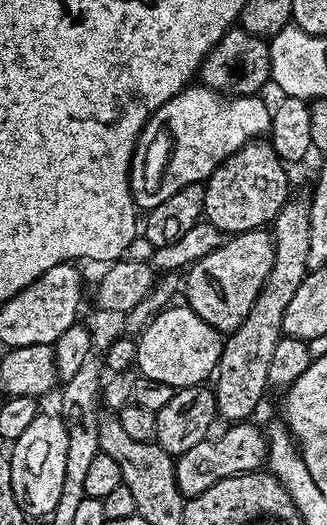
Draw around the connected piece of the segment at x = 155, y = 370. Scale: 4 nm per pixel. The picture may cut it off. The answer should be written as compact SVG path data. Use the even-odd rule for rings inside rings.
M172 304L159 311L137 338L137 370L149 380L161 380L176 388L206 383L214 375L223 351L224 339L186 304Z

